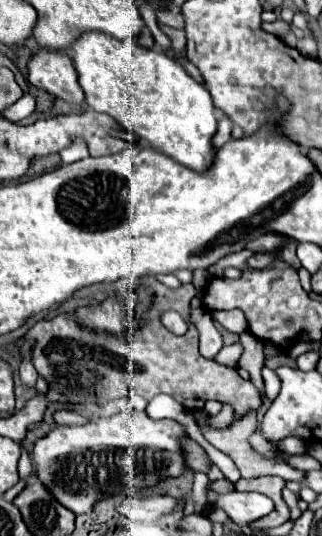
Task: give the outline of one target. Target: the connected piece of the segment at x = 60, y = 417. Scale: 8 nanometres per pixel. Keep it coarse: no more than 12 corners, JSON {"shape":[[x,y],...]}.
{"shape":[[65,409],[53,417],[60,425],[86,424],[88,418]]}

